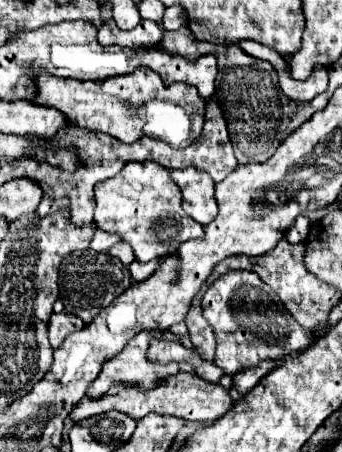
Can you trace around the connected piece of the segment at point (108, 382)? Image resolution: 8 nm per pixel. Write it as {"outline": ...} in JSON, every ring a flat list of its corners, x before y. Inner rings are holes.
{"outline":[[140,332,140,336,134,336,116,358,106,362,100,376,92,382,92,388,88,388,86,394,94,398,102,396,116,382,134,382,140,388,148,390,148,388,154,388,162,378,176,374,178,364,164,366,164,364,152,364,146,360,146,350,148,350,150,338,154,336,158,338,168,336,168,340,178,340,170,332]]}

